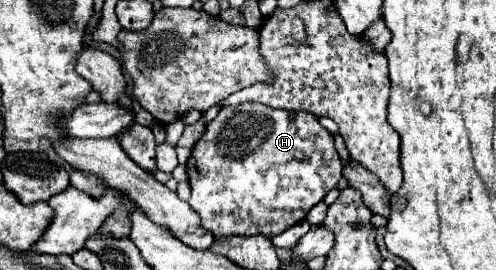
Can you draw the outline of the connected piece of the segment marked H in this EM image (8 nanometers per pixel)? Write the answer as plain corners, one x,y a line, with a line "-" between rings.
247,101
247,103
239,103
237,107
221,107
219,115
207,123
205,127
205,133
201,135
201,139
195,143
193,147
193,153
187,161
187,175
189,175
189,185
191,185
191,197
189,197
189,205
197,211
197,215
201,217
201,225
211,231
217,239
221,237
227,237
227,235
279,235
283,233
285,229
289,229
291,225
299,223
305,219
307,211
317,205
335,185
337,181
341,179
341,159
339,159
339,153
335,151
335,145
333,145
333,135
321,127
317,123
317,117
311,115
311,113
305,113
305,111
283,111
283,109
273,109
273,107
267,107
263,103
253,103
253,101

